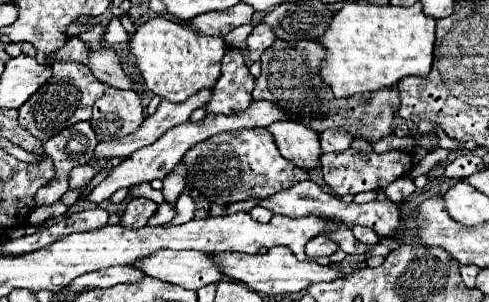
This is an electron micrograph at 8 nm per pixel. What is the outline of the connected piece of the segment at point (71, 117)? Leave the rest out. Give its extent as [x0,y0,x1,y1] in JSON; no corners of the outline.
[18,62,108,142]

